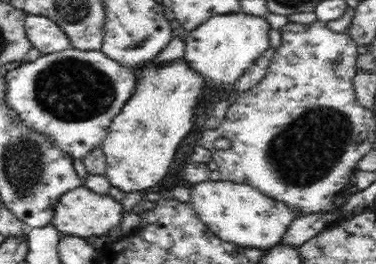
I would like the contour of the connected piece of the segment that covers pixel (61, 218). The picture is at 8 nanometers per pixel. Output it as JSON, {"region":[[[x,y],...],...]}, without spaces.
{"region":[[[83,184],[61,195],[53,206],[49,225],[55,226],[61,236],[89,238],[106,234],[111,228],[120,226],[121,220],[123,220],[123,205],[119,201],[115,201],[108,194],[99,195]]]}

